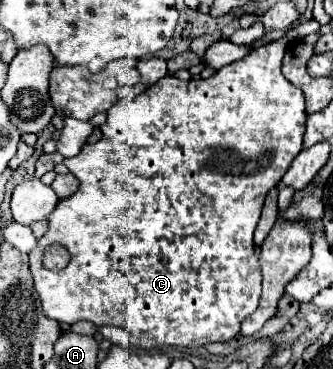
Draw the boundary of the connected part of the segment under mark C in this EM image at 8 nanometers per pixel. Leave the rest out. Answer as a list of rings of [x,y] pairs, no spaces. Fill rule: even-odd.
[[[291,29],[285,32],[283,39],[263,45],[259,49],[253,49],[247,57],[231,65],[225,65],[209,79],[179,81],[167,75],[165,79],[161,79],[161,83],[155,83],[153,87],[143,91],[139,97],[135,97],[131,111],[125,111],[125,101],[115,103],[107,111],[105,125],[101,125],[103,137],[97,143],[83,145],[77,157],[63,161],[67,169],[79,179],[79,189],[71,197],[61,199],[57,207],[51,211],[51,215],[47,215],[47,223],[49,223],[47,233],[41,239],[37,239],[37,247],[29,253],[35,289],[41,297],[43,311],[45,315],[49,315],[49,319],[55,319],[67,325],[73,325],[77,321],[91,321],[97,327],[119,325],[129,331],[131,345],[141,347],[141,349],[153,349],[153,347],[163,347],[163,345],[203,347],[215,341],[229,341],[239,333],[241,321],[257,309],[259,295],[261,295],[261,273],[259,273],[253,233],[261,215],[263,201],[267,193],[279,185],[293,157],[303,149],[303,133],[305,133],[305,119],[307,119],[305,97],[303,97],[303,91],[297,89],[293,83],[289,83],[281,73],[281,59],[287,49],[289,31]],[[55,243],[67,247],[71,253],[69,265],[61,271],[49,271],[41,265],[45,247],[55,245]]]

